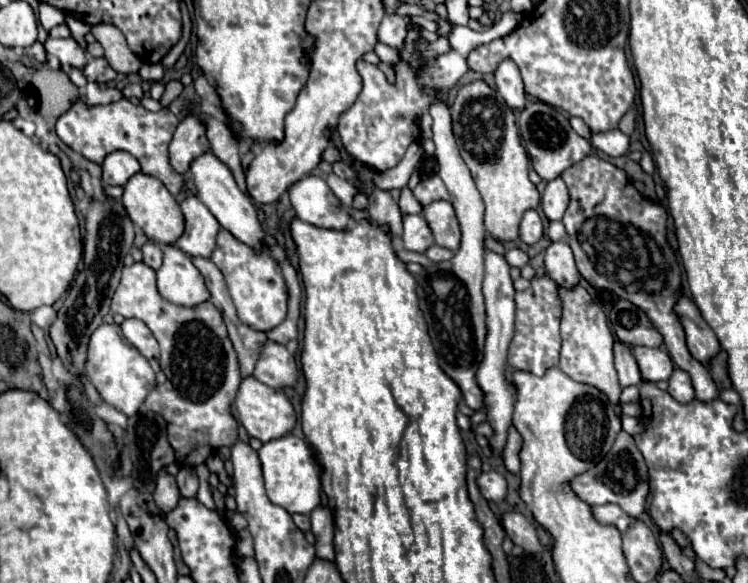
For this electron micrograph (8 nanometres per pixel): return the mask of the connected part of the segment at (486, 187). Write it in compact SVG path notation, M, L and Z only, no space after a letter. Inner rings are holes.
M472 81L458 89L456 101L450 109L452 131L458 151L472 173L472 179L482 195L486 215L486 231L500 243L518 239L518 225L528 209L536 209L540 193L528 179L528 155L520 145L516 117L504 103L502 95L490 89L484 81Z

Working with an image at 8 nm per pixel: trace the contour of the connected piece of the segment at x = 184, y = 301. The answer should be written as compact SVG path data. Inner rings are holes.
M164 245L162 249L164 249L164 263L158 271L160 293L168 301L186 307L194 307L210 299L204 277L194 267L192 259L174 245Z

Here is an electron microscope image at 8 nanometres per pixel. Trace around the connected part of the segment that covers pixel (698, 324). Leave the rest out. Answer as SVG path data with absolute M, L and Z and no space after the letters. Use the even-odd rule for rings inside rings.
M680 297L680 301L676 303L676 313L684 325L684 331L686 331L688 351L692 353L692 357L696 361L700 361L708 367L710 359L714 355L718 355L718 351L720 351L720 343L716 339L716 333L708 327L708 323L700 315L698 307L692 301L688 301L686 297Z

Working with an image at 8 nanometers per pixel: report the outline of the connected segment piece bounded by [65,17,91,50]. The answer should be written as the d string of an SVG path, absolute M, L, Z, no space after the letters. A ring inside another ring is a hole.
M75 17L65 20L66 25L70 29L71 36L78 42L78 44L86 50L87 43L84 39L85 35L90 32L91 26Z

